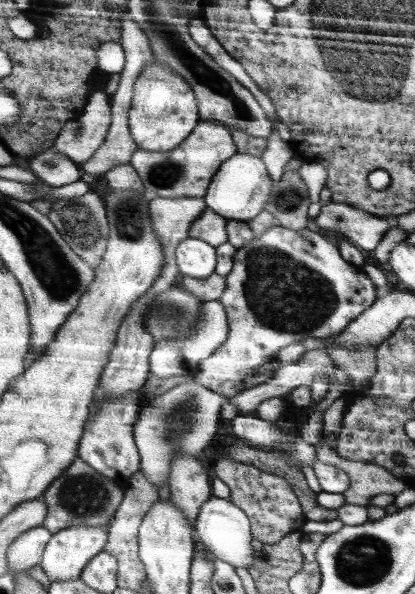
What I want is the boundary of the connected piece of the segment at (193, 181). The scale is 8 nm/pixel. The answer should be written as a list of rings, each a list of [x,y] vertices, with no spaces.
[[[201,120],[196,130],[176,149],[169,152],[149,152],[138,149],[133,153],[130,165],[135,169],[144,188],[144,197],[149,203],[157,198],[195,197],[205,198],[213,176],[219,172],[225,161],[236,156],[231,133],[219,123]]]

